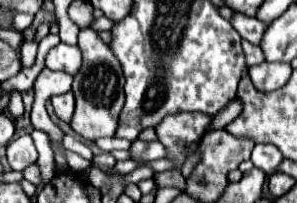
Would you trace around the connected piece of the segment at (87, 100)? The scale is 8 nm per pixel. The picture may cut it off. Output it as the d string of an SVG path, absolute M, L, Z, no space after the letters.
M83 28L79 32L79 46L83 52L83 66L73 80L73 94L75 94L75 114L71 118L71 128L83 136L85 140L99 140L107 136L115 136L117 120L125 106L125 78L121 64L111 54L109 46L97 36L95 30Z

